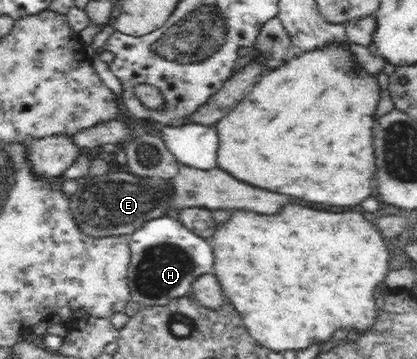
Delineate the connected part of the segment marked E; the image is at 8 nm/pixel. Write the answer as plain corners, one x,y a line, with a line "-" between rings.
181,164
178,174
168,182
164,178
137,176
124,168
113,165
110,172
106,175
89,175
79,180
78,190
75,194
70,195
69,198
69,207
76,227
78,227
82,235
91,236
92,238
130,235
137,229
140,229
146,221
169,217
190,207
204,208
210,212
217,210
240,210
268,215
279,212
284,203
290,202
288,200
290,197
251,186
242,180
237,180
228,171
222,170
219,167
212,168
211,170
201,170
186,164

